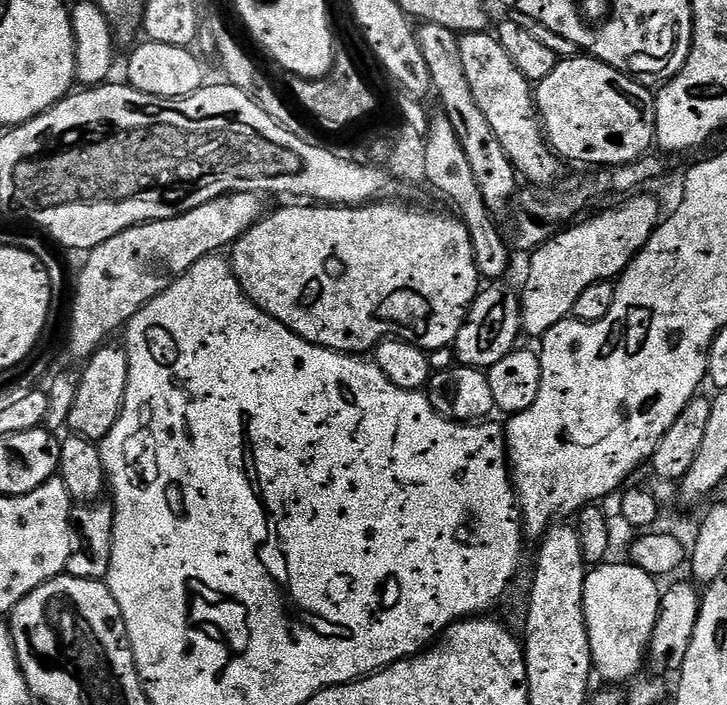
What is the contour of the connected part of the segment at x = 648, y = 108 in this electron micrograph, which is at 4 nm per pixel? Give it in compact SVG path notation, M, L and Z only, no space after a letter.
M581 54L569 60L561 59L553 73L535 85L534 95L548 145L561 161L615 166L633 164L635 160L642 160L653 151L656 139L656 97L653 89L647 84L641 84L635 76L620 72L594 56Z

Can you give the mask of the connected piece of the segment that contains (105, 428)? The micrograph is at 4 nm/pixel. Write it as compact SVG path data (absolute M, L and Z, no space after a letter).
M112 342L105 343L83 365L84 373L79 373L74 396L74 406L70 410L66 428L71 435L80 436L83 440L99 442L107 438L110 430L114 430L114 422L118 422L120 411L126 398L126 386L130 378L130 366L128 365L128 353L123 347L115 348Z

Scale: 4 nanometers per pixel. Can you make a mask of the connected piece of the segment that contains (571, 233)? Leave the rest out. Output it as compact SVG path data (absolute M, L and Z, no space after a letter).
M644 194L633 195L617 208L608 208L597 216L589 215L584 218L589 220L581 219L557 231L531 253L528 277L520 296L520 322L527 335L529 332L543 338L558 322L572 316L574 302L578 302L582 290L594 286L594 282L615 281L644 251L646 242L661 224L662 215L654 197L640 195Z

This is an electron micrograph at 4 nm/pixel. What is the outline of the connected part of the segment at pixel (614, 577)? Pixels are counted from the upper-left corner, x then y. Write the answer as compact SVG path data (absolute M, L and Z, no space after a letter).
M605 562L593 567L584 577L584 617L590 638L592 663L598 676L609 680L609 685L624 686L627 680L632 680L643 668L646 668L648 645L652 643L654 626L658 622L658 610L662 588L653 577L636 567L631 562L625 564L612 564Z

